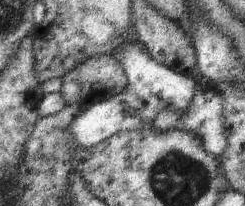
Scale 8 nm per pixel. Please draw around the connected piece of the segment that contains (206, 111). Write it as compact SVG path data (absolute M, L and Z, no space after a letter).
M214 84L207 88L195 89L193 100L189 102L189 110L187 112L173 112L169 106L161 112L157 112L155 120L152 122L153 130L171 130L175 128L177 131L193 132L197 134L197 138L201 140L203 150L220 157L225 150L227 139L225 138L225 128L223 126L223 100L220 92L215 88Z

